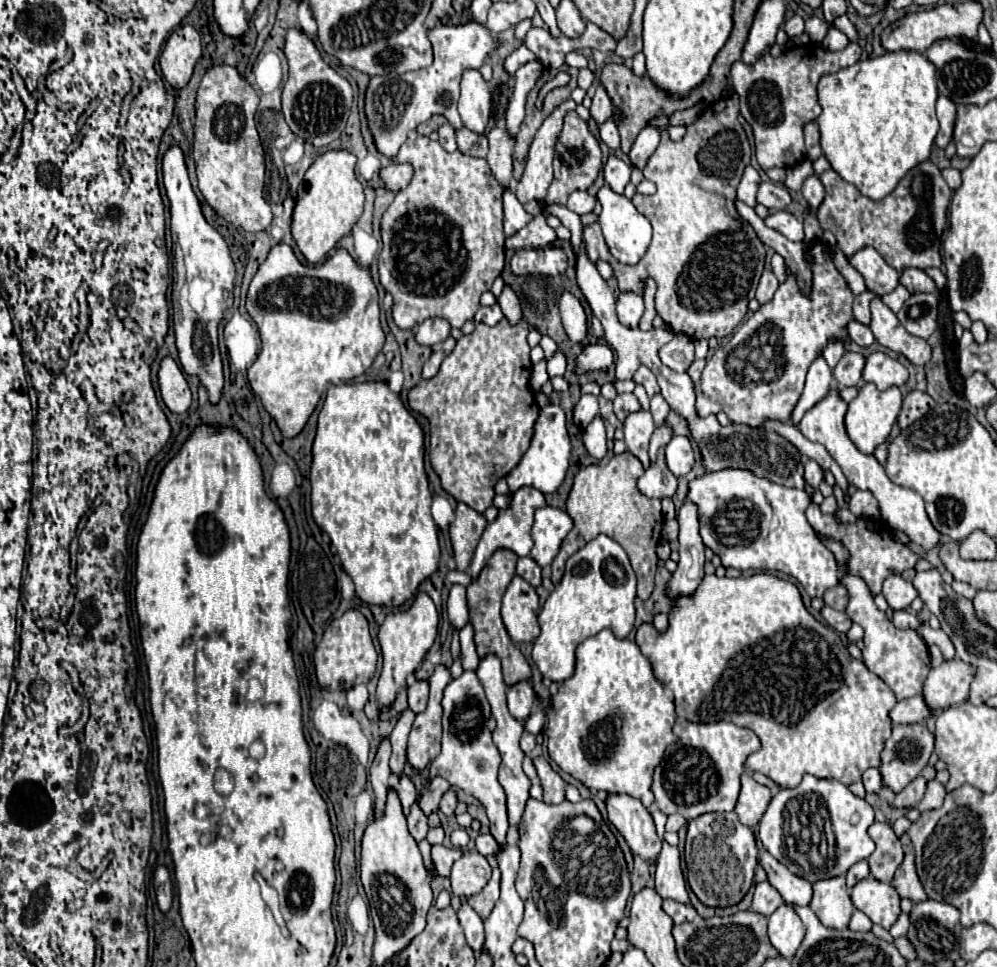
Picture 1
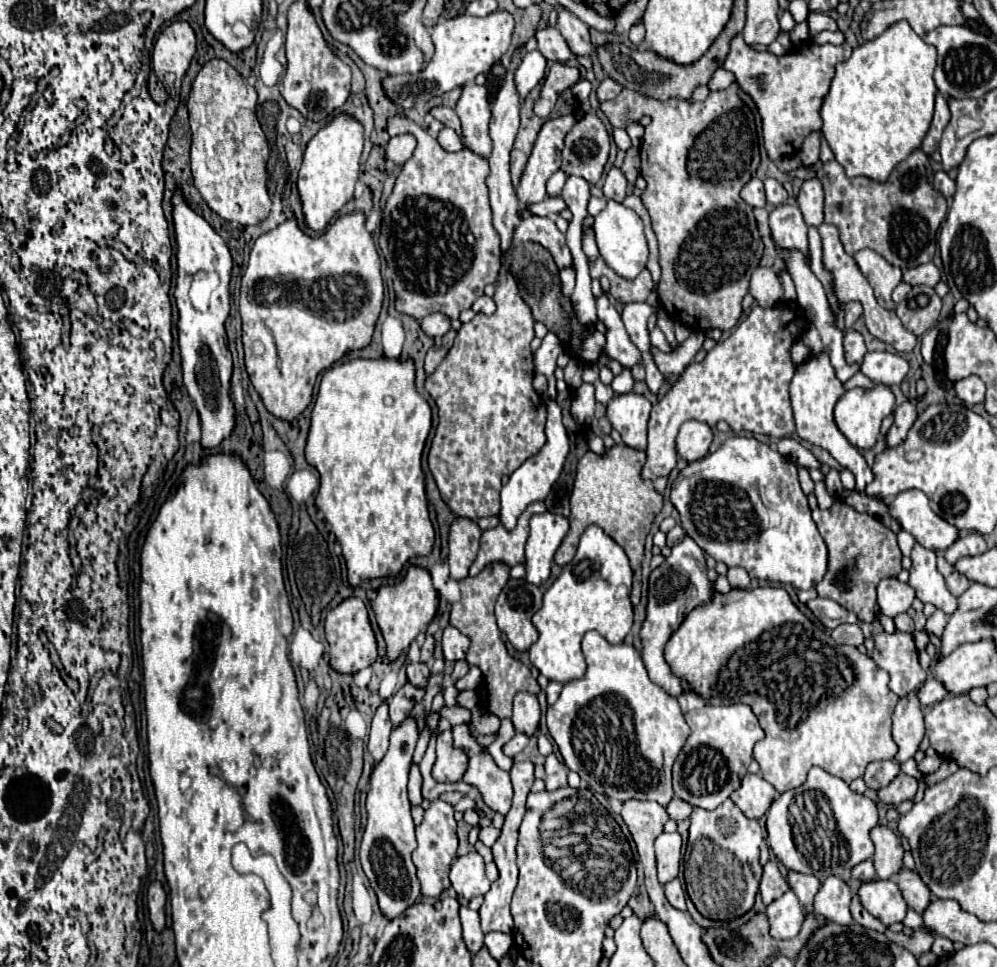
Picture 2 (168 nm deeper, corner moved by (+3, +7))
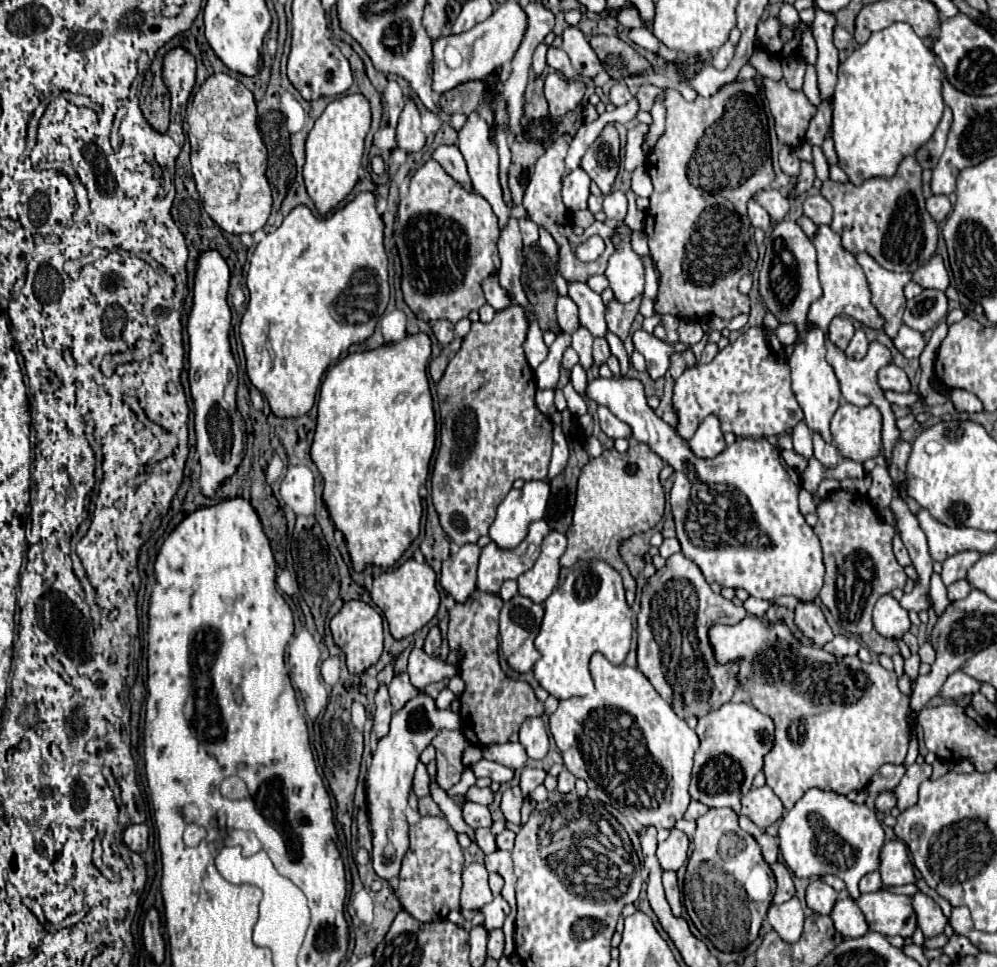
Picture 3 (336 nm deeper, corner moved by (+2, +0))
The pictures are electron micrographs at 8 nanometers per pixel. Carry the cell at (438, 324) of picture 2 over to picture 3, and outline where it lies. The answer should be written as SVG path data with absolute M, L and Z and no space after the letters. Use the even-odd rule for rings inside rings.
M436 321L436 323L432 323L432 331L434 331L436 339L442 345L448 345L454 339L454 325L450 321Z

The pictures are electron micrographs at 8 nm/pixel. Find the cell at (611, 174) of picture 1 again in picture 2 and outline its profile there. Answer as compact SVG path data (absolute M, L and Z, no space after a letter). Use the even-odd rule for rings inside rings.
M611 168L607 178L605 178L605 186L603 186L603 194L607 200L617 200L623 202L625 198L625 190L627 190L627 180L623 176L623 172L619 168Z

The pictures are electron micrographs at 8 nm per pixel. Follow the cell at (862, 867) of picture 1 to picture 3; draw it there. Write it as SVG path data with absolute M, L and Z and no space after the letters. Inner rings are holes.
M878 871L874 873L868 873L862 881L860 881L860 891L862 893L868 893L868 891L878 891L880 889L880 877L878 877Z

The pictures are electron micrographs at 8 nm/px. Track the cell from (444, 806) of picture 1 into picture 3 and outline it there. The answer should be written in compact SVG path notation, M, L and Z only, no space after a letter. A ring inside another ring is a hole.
M432 815L420 817L420 821L410 827L410 849L404 855L402 871L396 883L396 893L402 901L404 911L408 911L418 921L438 921L438 919L444 919L452 909L460 909L458 897L460 897L460 887L462 887L462 881L460 881L462 867L464 867L464 851L450 823L444 817L432 817Z

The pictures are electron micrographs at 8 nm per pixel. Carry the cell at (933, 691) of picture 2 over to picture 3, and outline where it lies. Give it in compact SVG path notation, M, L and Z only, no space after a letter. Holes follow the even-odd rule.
M958 669L956 673L952 673L952 675L944 681L944 685L942 685L942 689L940 689L940 697L950 699L950 701L958 701L958 699L964 697L964 695L978 693L978 689L980 689L980 683L978 683L976 679L972 679L970 675L966 675L964 671Z

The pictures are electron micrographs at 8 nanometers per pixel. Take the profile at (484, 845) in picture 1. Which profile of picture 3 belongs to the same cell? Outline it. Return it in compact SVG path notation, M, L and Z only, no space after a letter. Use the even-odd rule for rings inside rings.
M504 829L500 835L496 835L496 847L498 849L512 849L512 845L514 845L514 831L508 831L508 829Z

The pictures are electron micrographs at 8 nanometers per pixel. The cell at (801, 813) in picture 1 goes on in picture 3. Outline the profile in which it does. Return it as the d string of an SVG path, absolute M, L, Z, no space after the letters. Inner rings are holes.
M812 787L804 793L802 799L796 801L790 811L784 813L778 827L778 837L780 853L796 877L820 879L824 875L836 875L846 883L850 897L858 899L858 881L866 873L878 869L884 829L870 807L852 803L836 791L822 791Z

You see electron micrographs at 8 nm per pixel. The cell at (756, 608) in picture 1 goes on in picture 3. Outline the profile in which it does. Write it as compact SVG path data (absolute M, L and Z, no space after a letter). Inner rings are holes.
M746 615L740 623L736 625L712 625L708 631L708 639L710 639L710 647L714 649L714 659L718 665L726 665L730 661L740 663L740 669L736 673L736 681L738 681L738 691L744 693L744 699L754 705L760 713L768 715L774 721L774 745L770 749L768 755L764 755L764 775L766 775L766 785L772 787L772 791L780 797L780 801L784 803L786 809L790 809L810 787L822 787L822 789L832 789L838 791L842 795L848 795L854 789L864 789L868 785L868 781L872 779L872 775L884 765L884 763L894 763L894 765L902 765L906 751L908 751L908 729L906 729L906 711L908 711L908 695L904 695L896 681L896 673L894 671L886 671L880 663L864 663L860 661L858 655L848 655L848 657L834 657L828 651L822 651L822 647L816 645L802 645L790 631L790 627L786 625L784 619L776 619L770 621L766 617L754 617L754 615Z

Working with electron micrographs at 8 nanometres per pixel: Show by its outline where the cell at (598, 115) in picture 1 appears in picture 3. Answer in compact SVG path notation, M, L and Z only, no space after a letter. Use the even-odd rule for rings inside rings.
M616 83L612 89L610 89L610 103L612 105L616 105L616 107L620 107L620 105L624 105L624 103L628 103L630 99L632 99L632 93L630 93L630 89L624 85L624 83Z

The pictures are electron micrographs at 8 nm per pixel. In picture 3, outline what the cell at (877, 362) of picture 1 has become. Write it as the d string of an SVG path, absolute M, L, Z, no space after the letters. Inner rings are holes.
M886 365L878 371L878 385L882 389L890 389L896 393L908 393L910 391L910 381L908 381L906 373L896 365Z

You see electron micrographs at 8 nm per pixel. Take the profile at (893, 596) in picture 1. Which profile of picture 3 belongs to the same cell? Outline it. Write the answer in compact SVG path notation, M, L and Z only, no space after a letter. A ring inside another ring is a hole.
M882 595L874 605L874 629L886 639L902 637L910 629L908 611L892 595Z

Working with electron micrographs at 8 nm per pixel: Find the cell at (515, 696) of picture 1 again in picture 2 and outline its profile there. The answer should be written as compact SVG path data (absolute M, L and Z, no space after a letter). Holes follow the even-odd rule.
M519 692L515 696L511 720L513 720L513 726L517 732L523 732L531 738L537 732L539 720L541 720L541 708L537 702L537 696L527 694L527 692Z

